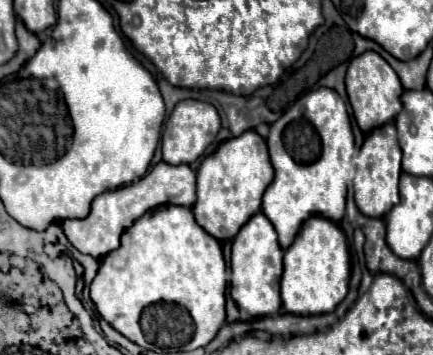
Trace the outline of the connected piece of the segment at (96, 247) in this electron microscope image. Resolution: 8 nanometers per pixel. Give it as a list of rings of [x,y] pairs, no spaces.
[[[165,161],[157,163],[145,177],[139,181],[119,187],[115,191],[105,191],[97,195],[91,203],[91,211],[83,219],[67,219],[61,223],[67,239],[81,253],[93,255],[95,259],[105,257],[107,253],[119,249],[119,237],[127,227],[131,227],[143,213],[159,205],[181,205],[193,207],[195,195],[195,173],[189,165],[169,165]]]

